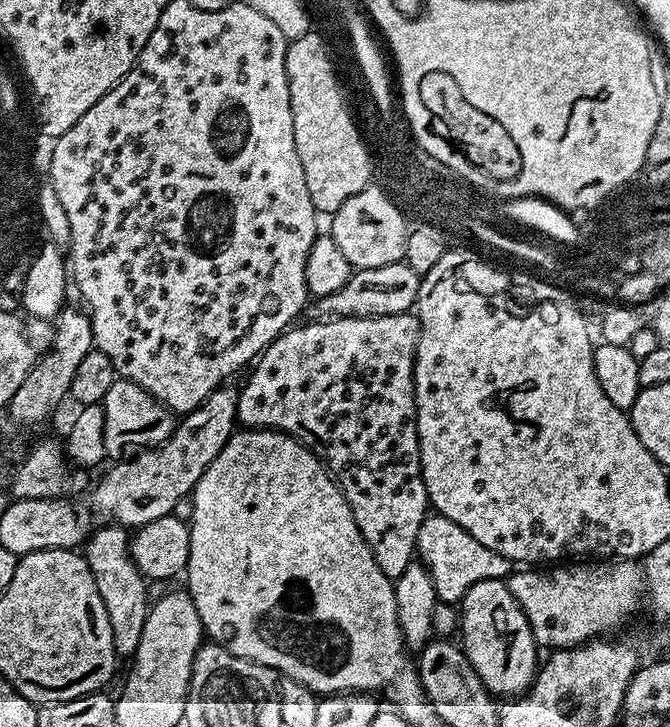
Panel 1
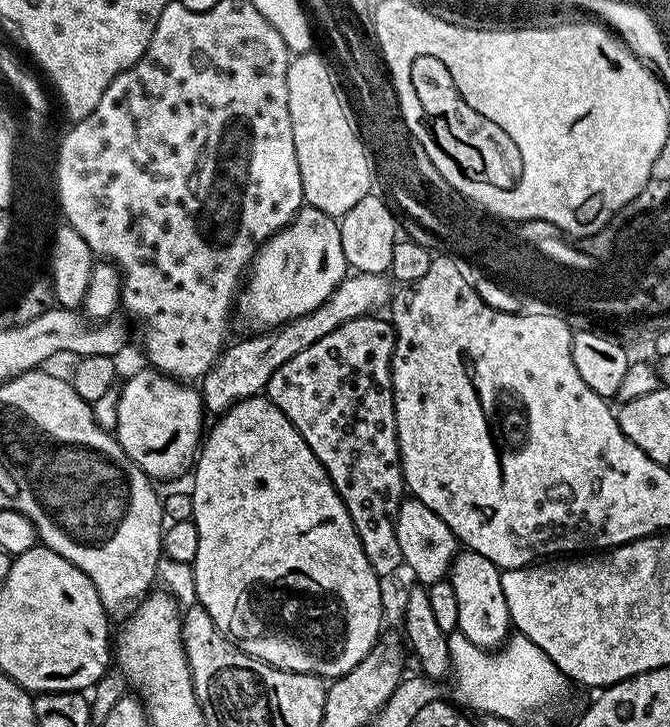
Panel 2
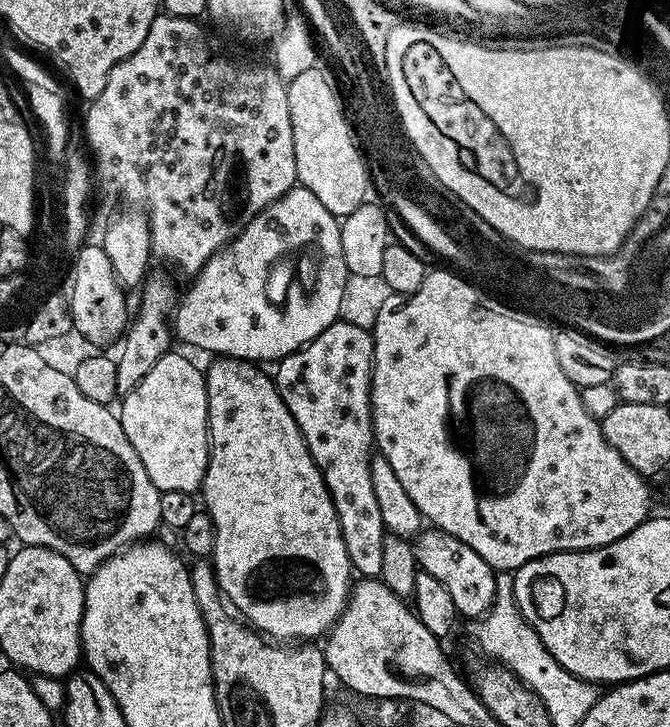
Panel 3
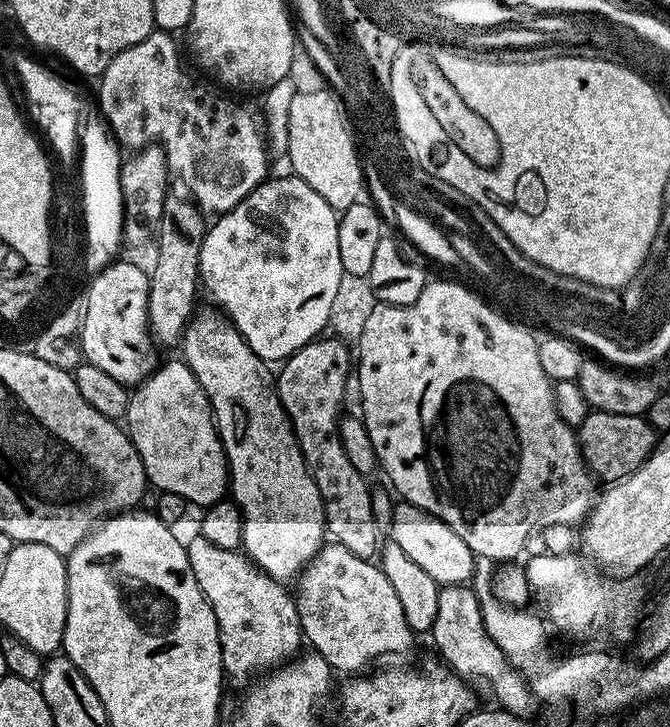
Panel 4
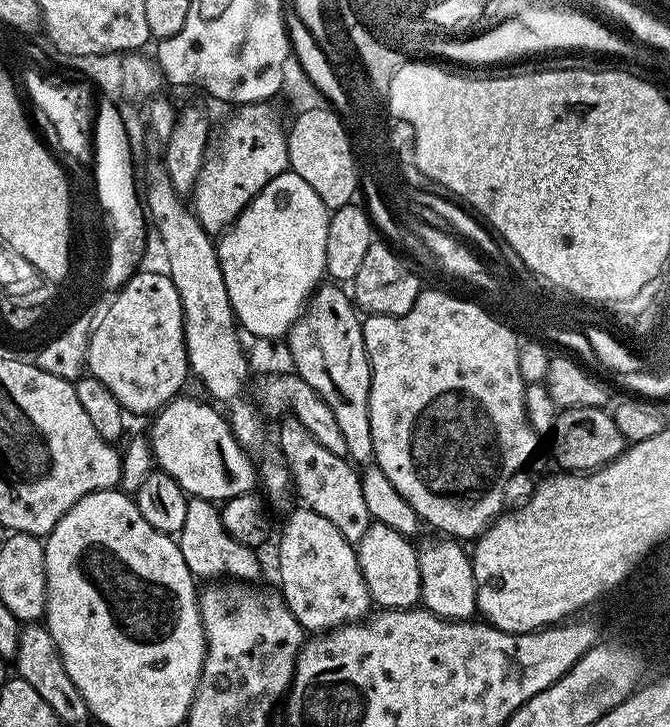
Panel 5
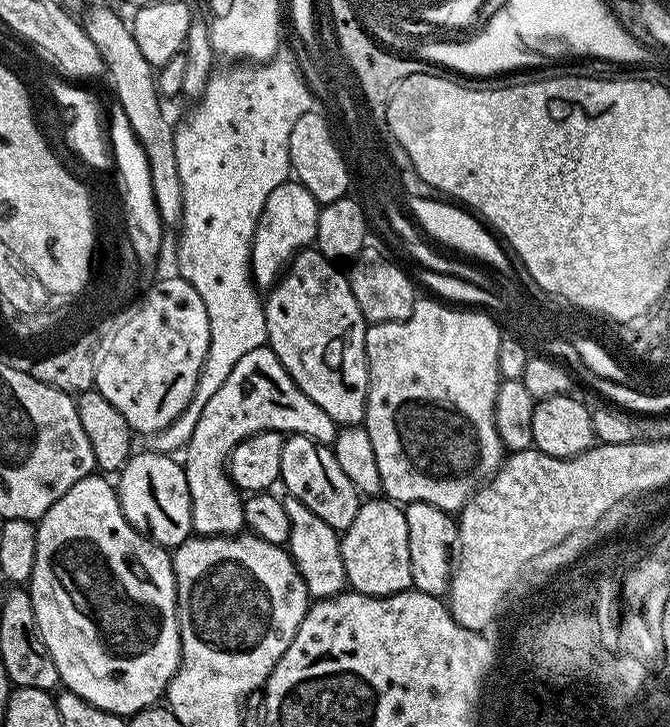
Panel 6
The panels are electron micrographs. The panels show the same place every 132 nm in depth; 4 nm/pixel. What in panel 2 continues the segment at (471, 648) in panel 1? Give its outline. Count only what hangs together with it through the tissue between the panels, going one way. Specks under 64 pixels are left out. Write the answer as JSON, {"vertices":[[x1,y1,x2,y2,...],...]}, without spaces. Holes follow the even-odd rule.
{"vertices":[[467,550,457,551,448,570,447,581,454,586,458,598,458,630,474,646,495,650,508,639,512,628,510,610,506,606,506,594,502,594,501,569,490,558]]}

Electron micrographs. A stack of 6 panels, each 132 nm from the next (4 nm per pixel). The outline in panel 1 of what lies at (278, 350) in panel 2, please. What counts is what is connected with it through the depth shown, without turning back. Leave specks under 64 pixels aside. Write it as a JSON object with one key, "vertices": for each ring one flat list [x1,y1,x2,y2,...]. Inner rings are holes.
{"vertices":[[403,260,387,264,386,266,374,266,373,268,361,268,353,271,352,277,342,286,342,290,334,290,334,294,326,294,319,297,311,305,312,316,316,318,331,318,334,316,389,316,390,314,402,314,412,312,418,298,418,286,420,275],[221,386,215,388,211,394,203,400,193,412,187,413,177,423,176,429,172,431,172,436,164,444,156,448,145,448,137,451,133,460,129,458,121,459,100,481,96,484,96,489,92,492,92,512,96,516,101,516,101,521,115,522,128,530,135,530,142,527,146,522,154,522,154,518,171,516,178,498,189,495,196,487,198,478,218,458,218,450,226,446,226,442,231,438,234,429,237,427,236,411,238,410,239,391,232,386]]}

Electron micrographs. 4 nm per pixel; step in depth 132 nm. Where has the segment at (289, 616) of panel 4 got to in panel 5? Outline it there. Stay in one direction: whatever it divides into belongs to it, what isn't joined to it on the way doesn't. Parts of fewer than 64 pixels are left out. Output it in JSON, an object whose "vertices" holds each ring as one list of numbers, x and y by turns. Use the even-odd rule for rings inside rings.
{"vertices":[[189,499,186,506,186,522,178,534,178,543,186,566,193,576,204,582,216,582,227,578,232,582,256,582,260,576,260,560,253,549,230,538,226,526,222,526,219,507,210,500]]}

